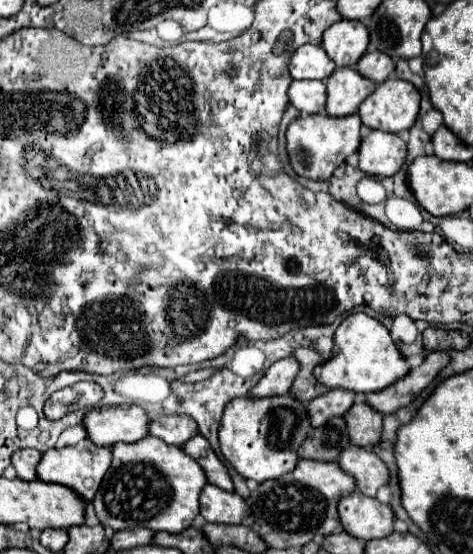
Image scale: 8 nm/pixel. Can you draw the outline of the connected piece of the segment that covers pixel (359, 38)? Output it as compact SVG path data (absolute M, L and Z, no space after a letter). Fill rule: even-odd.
M336 21L324 31L322 47L336 67L354 67L368 47L368 31L362 21Z

